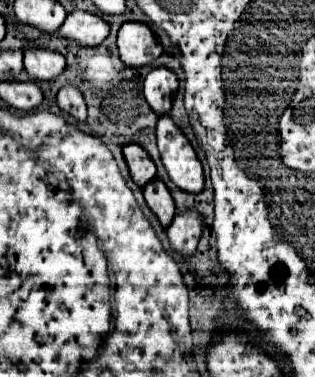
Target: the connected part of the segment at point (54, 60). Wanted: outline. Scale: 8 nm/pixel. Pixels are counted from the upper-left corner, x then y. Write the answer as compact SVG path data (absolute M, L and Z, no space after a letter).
M29 49L25 53L25 71L31 79L51 81L65 69L65 57L47 49Z

